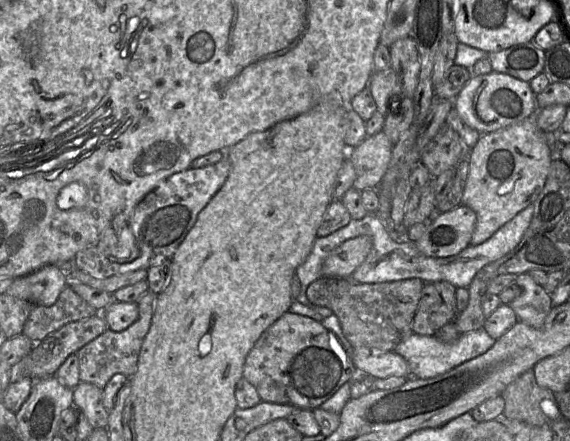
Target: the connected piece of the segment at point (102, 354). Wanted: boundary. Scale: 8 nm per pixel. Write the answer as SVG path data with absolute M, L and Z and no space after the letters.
M148 291L136 301L138 318L128 328L119 332L107 329L76 352L79 359L79 378L81 382L92 383L103 389L116 374L124 374L128 378L133 376L137 368L143 340L150 328L154 306L156 305L156 296L156 294Z

